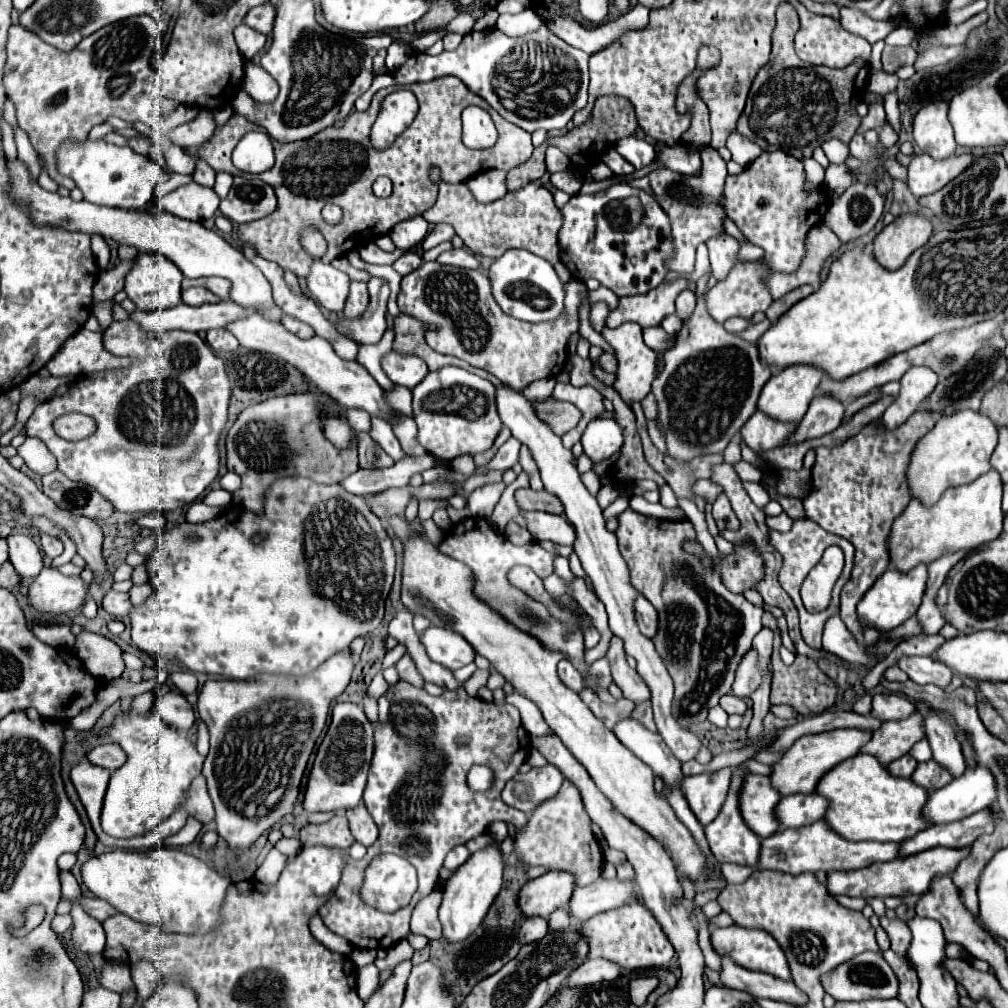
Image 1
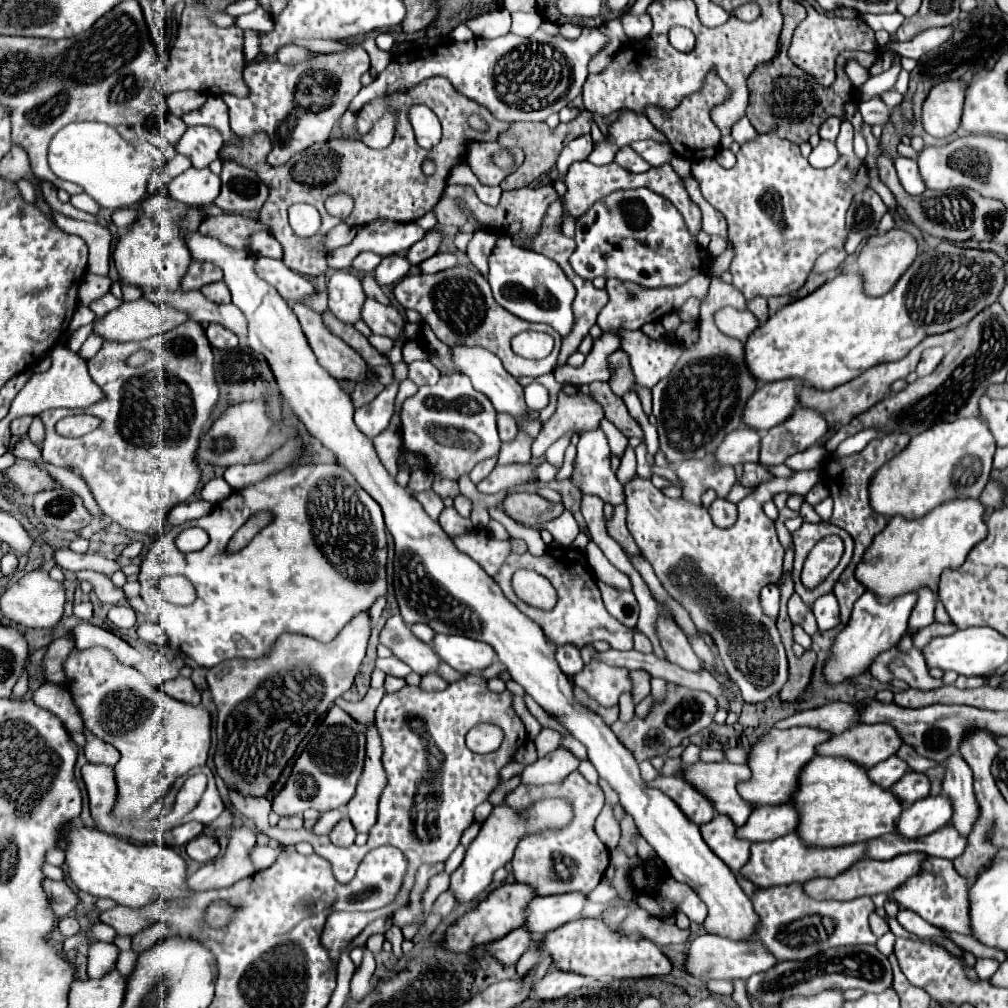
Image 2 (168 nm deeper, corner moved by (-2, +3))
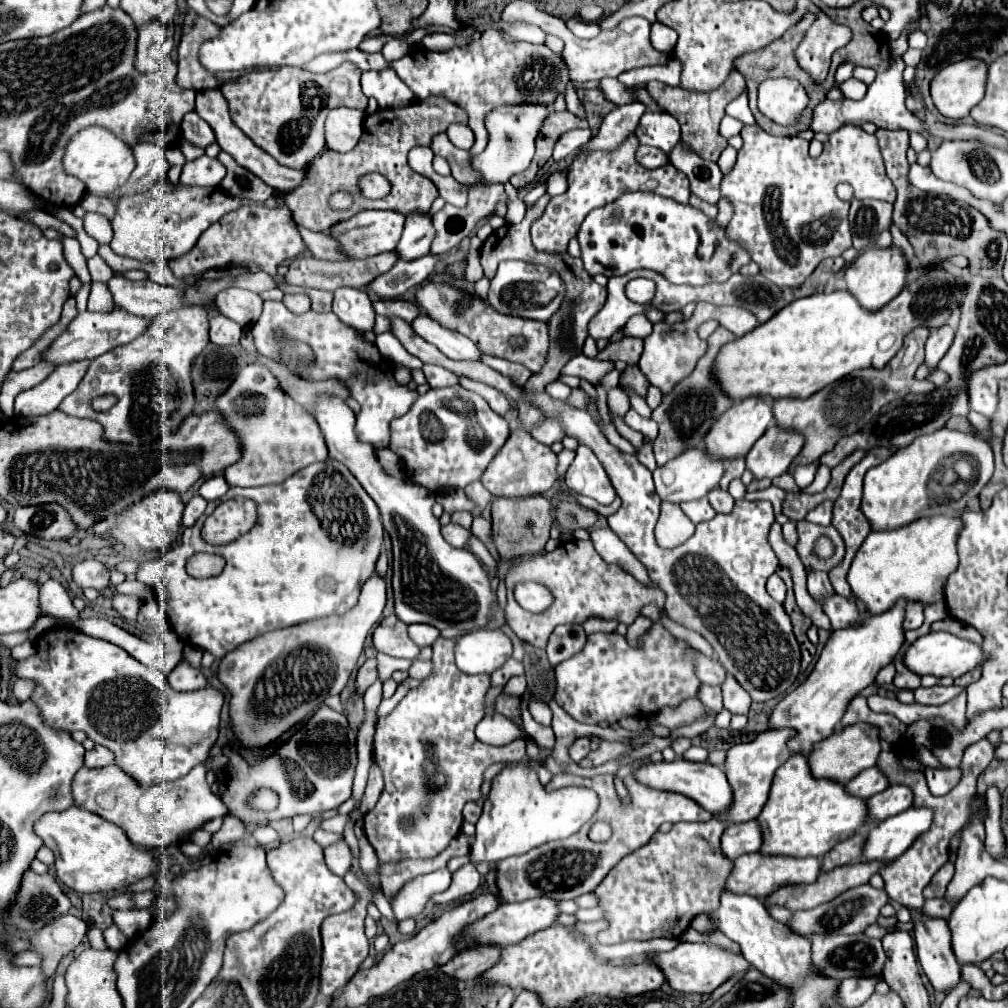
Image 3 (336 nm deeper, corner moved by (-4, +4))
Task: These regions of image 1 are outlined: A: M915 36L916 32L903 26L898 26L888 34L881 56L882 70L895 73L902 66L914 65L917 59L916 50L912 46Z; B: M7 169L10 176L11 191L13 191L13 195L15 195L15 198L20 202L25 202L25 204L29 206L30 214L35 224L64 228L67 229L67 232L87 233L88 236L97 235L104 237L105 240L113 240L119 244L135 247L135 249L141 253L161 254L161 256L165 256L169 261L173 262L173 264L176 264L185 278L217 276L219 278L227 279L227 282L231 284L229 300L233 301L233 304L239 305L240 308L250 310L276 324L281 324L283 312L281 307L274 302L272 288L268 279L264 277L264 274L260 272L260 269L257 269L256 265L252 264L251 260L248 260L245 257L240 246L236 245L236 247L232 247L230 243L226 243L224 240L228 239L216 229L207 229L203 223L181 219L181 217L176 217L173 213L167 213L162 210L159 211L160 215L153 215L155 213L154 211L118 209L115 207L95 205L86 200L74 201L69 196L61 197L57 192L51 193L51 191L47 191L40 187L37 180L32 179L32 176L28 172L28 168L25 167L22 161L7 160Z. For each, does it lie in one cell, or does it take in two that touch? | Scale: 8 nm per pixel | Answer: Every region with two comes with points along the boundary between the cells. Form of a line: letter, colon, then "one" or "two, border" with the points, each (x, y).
A: two, border (884, 45), (898, 45), (911, 45)
B: one

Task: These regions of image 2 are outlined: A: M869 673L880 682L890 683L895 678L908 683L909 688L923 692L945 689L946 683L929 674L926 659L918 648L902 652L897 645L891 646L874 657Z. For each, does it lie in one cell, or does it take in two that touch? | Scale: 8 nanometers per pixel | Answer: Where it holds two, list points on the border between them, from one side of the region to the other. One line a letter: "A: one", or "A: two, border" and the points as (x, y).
A: one

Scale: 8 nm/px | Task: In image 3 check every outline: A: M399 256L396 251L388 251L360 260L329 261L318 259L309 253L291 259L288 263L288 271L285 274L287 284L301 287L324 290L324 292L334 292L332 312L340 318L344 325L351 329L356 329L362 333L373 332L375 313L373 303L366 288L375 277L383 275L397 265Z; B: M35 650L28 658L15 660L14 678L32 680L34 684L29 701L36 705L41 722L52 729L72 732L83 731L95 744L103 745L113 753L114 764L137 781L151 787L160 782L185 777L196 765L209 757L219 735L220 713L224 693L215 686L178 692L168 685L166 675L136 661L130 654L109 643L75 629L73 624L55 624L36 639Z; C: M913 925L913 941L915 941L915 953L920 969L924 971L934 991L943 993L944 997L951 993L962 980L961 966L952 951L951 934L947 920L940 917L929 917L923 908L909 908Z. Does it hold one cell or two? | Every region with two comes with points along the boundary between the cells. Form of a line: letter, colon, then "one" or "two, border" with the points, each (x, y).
A: two, border (365, 289), (344, 286), (338, 288), (335, 292)
B: one
C: one

